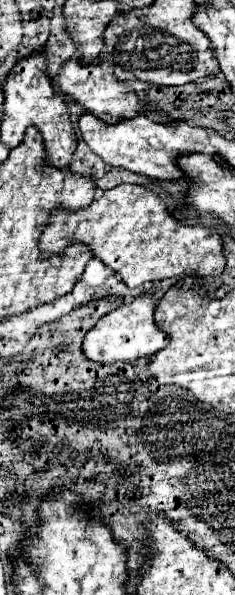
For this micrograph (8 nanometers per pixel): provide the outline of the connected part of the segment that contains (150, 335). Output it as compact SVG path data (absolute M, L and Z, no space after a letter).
M137 296L131 304L123 304L117 310L105 314L85 336L83 354L91 362L131 362L137 358L153 356L165 344L169 344L169 336L161 332L153 322L155 304L151 296Z

